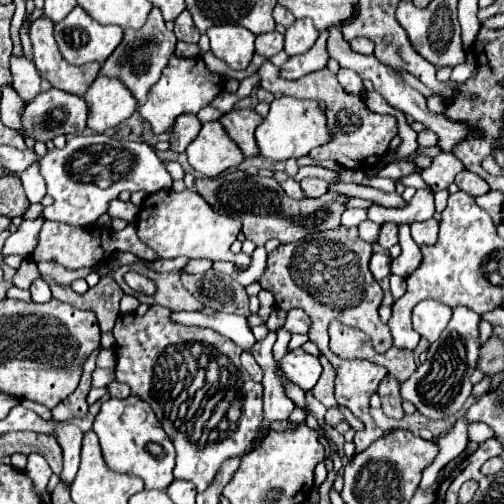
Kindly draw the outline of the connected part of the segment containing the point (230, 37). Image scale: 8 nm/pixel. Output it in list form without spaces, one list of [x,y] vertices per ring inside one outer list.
[[[219,25],[207,29],[211,53],[231,69],[245,69],[253,57],[255,35],[241,25]]]

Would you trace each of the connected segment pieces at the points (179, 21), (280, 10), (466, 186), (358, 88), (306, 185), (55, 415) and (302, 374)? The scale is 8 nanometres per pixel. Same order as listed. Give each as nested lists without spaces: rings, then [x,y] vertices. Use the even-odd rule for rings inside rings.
[[[185,9],[177,19],[175,19],[175,29],[173,29],[175,37],[179,41],[185,41],[185,43],[197,43],[199,41],[199,31],[191,19],[191,13]]]
[[[275,5],[275,9],[273,9],[273,17],[275,17],[275,23],[277,23],[277,25],[283,25],[285,29],[287,29],[287,27],[291,27],[291,25],[295,23],[293,13],[291,13],[291,11],[287,11],[287,9],[285,9],[285,7],[281,7],[281,5]]]
[[[461,171],[457,177],[455,177],[455,183],[459,185],[459,189],[461,191],[465,191],[465,193],[471,193],[473,197],[479,197],[479,195],[483,195],[483,193],[487,193],[489,191],[489,187],[487,187],[487,183],[479,177],[479,175],[475,175],[473,171]]]
[[[339,69],[337,81],[341,83],[341,87],[347,93],[355,93],[355,95],[363,93],[363,81],[361,81],[361,77],[355,71],[351,71],[351,69]]]
[[[305,177],[301,181],[301,189],[305,191],[305,197],[319,197],[327,193],[327,183],[323,183],[321,179],[315,177]]]
[[[89,355],[89,359],[83,365],[83,375],[81,375],[81,383],[75,389],[75,393],[71,393],[63,403],[59,403],[52,410],[52,419],[60,421],[61,417],[83,417],[87,415],[87,393],[91,389],[91,373],[95,369],[95,357],[97,355]]]
[[[293,349],[281,363],[281,369],[285,375],[297,383],[303,391],[309,391],[315,387],[315,383],[321,377],[321,363],[315,355],[303,351],[303,349]]]

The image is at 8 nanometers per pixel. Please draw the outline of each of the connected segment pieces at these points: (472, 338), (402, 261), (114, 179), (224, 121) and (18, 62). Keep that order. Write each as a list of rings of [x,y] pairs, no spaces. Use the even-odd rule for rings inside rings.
[[[455,307],[453,317],[445,331],[441,333],[439,341],[435,341],[427,353],[427,361],[423,361],[413,375],[413,379],[407,379],[401,385],[403,399],[409,399],[425,417],[429,419],[443,419],[447,415],[457,413],[465,399],[469,397],[473,385],[469,381],[471,373],[475,371],[475,359],[479,353],[479,315],[473,313],[469,307]]]
[[[399,225],[399,245],[403,251],[397,259],[393,259],[391,273],[401,275],[401,277],[409,277],[421,263],[421,253],[419,253],[417,243],[411,239],[409,225]]]
[[[75,135],[67,141],[65,149],[49,151],[39,161],[41,175],[47,181],[47,193],[55,199],[51,210],[44,210],[42,216],[73,227],[95,223],[95,219],[107,211],[107,203],[117,199],[121,191],[155,193],[161,189],[171,189],[173,183],[151,145],[109,135]],[[145,187],[151,189],[147,191]]]
[[[233,109],[229,113],[225,113],[219,123],[225,127],[227,135],[239,145],[241,151],[245,151],[245,155],[255,155],[257,153],[257,145],[255,145],[255,127],[261,123],[261,115],[253,109]]]
[[[11,55],[9,69],[11,69],[11,77],[13,77],[13,87],[21,95],[23,101],[33,99],[41,91],[41,77],[29,59]]]

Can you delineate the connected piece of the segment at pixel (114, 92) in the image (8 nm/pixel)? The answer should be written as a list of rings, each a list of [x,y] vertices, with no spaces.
[[[97,77],[85,93],[89,105],[87,127],[95,133],[107,133],[117,129],[135,111],[135,97],[119,79]]]

